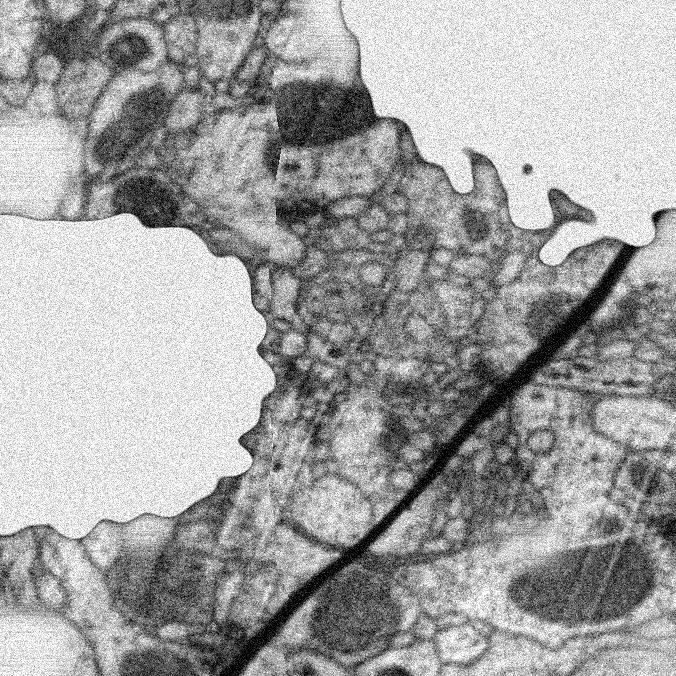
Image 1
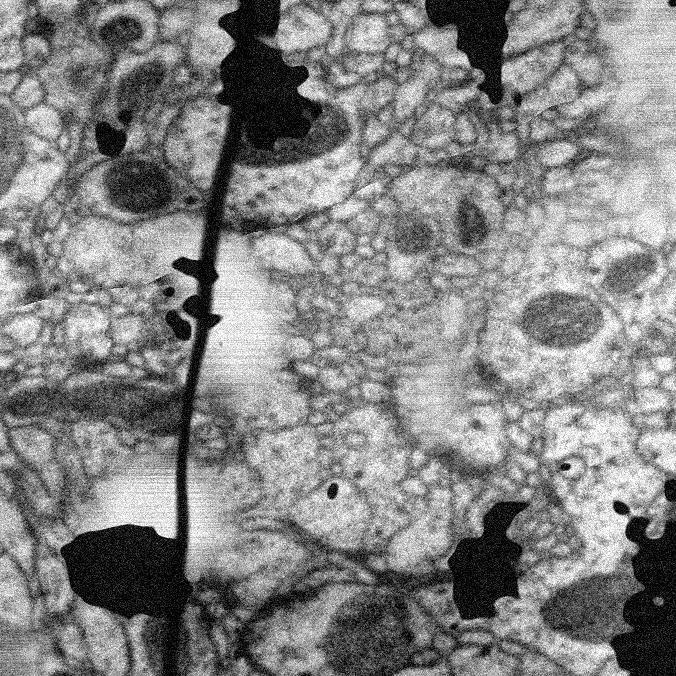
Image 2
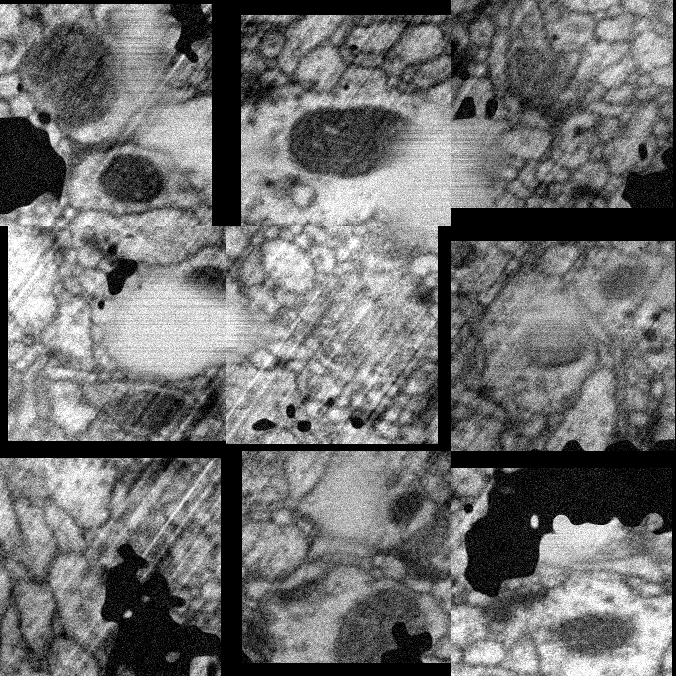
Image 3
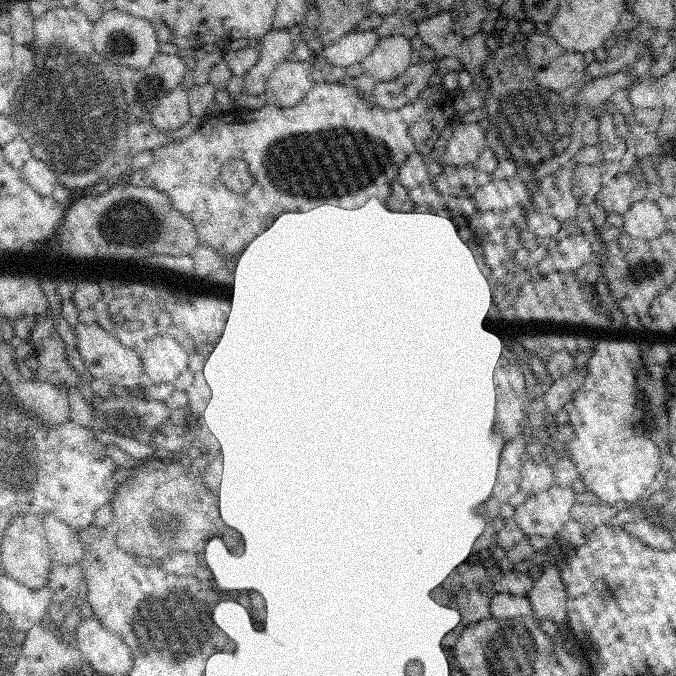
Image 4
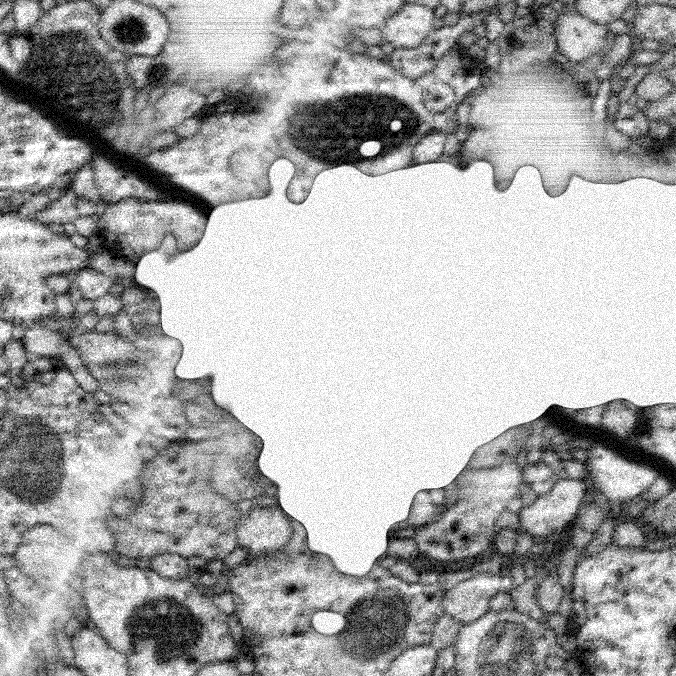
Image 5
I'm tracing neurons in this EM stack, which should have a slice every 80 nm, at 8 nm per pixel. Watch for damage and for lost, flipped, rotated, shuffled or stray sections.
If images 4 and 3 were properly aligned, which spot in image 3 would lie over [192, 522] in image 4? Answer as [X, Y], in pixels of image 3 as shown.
[169, 552]

